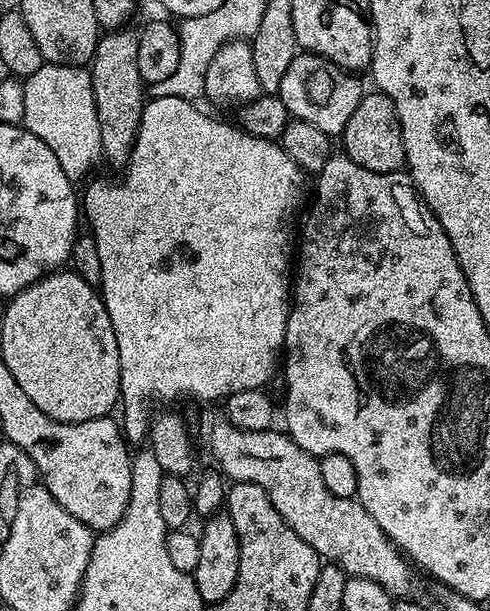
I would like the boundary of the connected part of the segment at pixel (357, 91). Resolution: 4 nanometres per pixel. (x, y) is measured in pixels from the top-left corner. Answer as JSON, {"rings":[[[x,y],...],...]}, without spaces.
{"rings":[[[300,51],[293,62],[289,62],[289,70],[285,70],[285,78],[281,78],[277,95],[285,102],[288,117],[309,122],[309,126],[317,126],[317,130],[335,138],[342,133],[345,122],[349,122],[353,110],[357,110],[365,95],[359,79],[358,75],[338,68],[332,60],[326,60],[316,52]]]}

